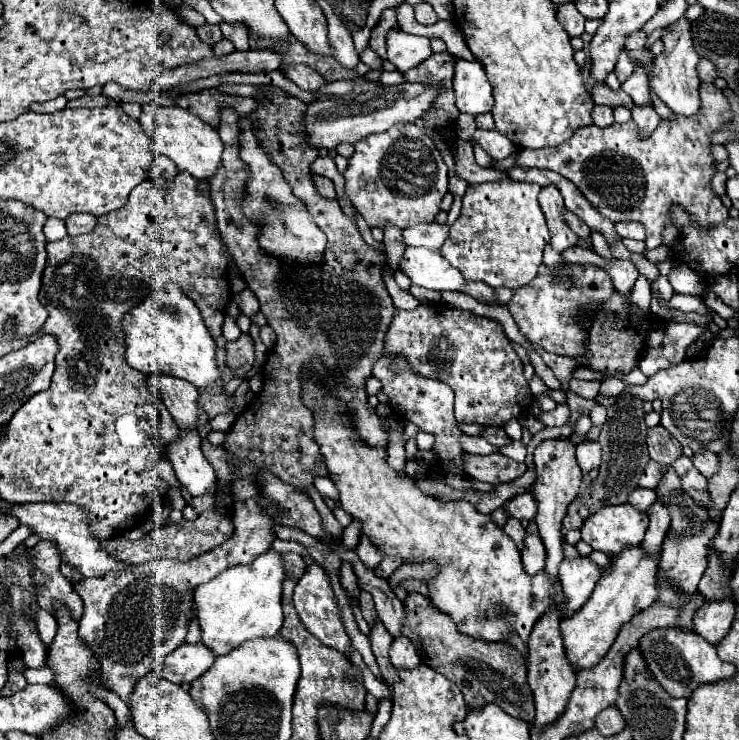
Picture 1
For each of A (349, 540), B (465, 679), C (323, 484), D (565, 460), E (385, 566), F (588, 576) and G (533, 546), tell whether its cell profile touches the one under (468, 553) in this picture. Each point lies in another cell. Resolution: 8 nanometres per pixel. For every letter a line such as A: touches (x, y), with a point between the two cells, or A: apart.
A: touches (360, 522)
B: touches (457, 627)
C: touches (335, 487)
D: touches (550, 576)
E: touches (395, 556)
F: touches (562, 594)
G: touches (525, 570)

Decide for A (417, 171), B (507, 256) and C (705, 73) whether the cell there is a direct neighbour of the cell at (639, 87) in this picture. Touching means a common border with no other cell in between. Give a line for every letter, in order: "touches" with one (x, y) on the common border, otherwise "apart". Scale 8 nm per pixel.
A: apart
B: apart
C: apart

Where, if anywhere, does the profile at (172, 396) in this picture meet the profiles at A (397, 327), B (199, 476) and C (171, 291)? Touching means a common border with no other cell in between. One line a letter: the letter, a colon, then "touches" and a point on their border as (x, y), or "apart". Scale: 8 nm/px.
A: apart
B: touches (189, 431)
C: touches (178, 378)

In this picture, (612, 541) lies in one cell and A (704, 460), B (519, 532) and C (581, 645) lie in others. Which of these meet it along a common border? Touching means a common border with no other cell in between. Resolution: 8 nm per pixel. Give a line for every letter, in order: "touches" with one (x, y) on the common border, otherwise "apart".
A: apart
B: apart
C: touches (625, 548)

